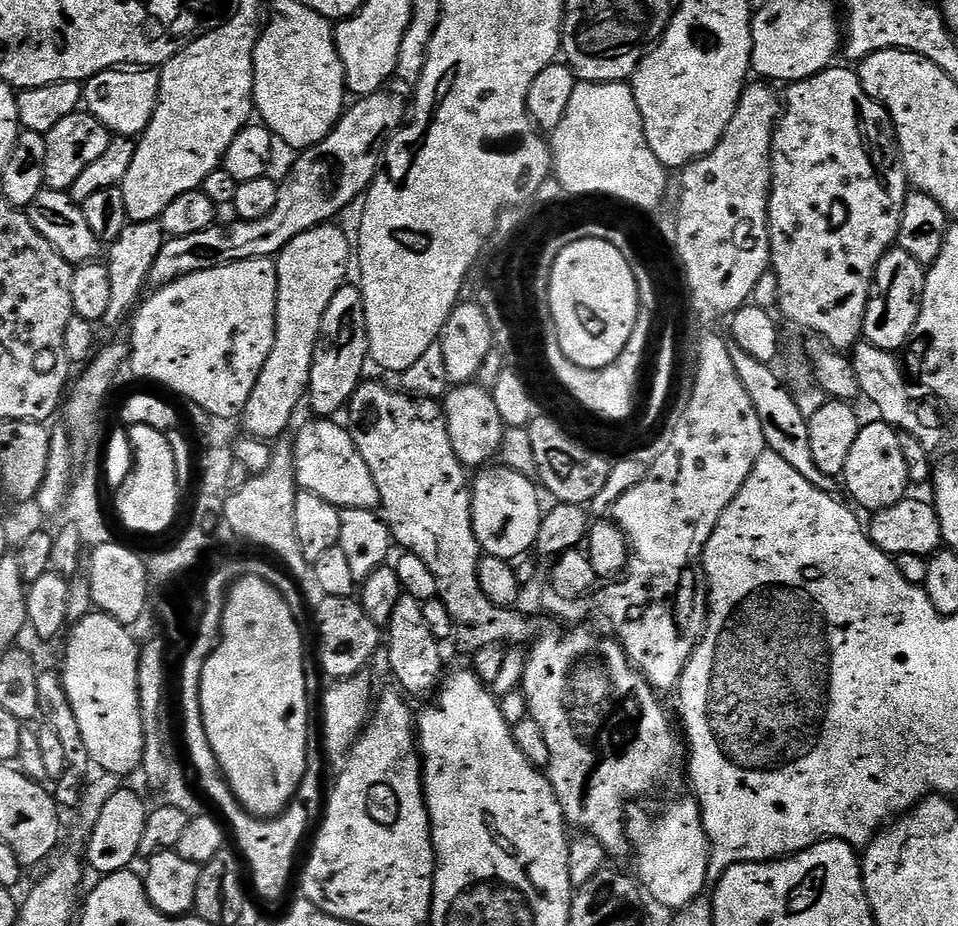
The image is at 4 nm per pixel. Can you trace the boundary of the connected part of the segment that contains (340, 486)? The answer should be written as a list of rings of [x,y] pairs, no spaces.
[[[312,418],[309,424],[301,426],[296,440],[291,441],[292,465],[296,471],[296,483],[303,491],[318,494],[318,498],[330,502],[341,510],[346,508],[354,510],[379,509],[380,495],[378,494],[378,486],[374,486],[374,474],[370,474],[370,466],[366,466],[366,458],[362,458],[362,454],[358,454],[347,427],[343,423],[335,424],[336,422],[332,418]]]

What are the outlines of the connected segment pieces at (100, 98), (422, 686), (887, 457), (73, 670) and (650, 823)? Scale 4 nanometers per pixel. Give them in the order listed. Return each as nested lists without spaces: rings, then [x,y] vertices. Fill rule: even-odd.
[[[121,66],[107,68],[105,72],[94,74],[83,81],[83,103],[87,111],[107,126],[108,131],[117,136],[139,137],[146,130],[156,109],[156,99],[160,93],[160,74],[152,66]]]
[[[403,594],[398,598],[386,625],[386,652],[387,648],[388,664],[392,667],[397,682],[401,684],[399,687],[409,697],[416,696],[419,692],[432,694],[437,691],[438,685],[446,676],[444,656],[440,653],[442,644],[434,638],[434,634],[430,634],[430,626],[426,626],[424,606],[418,598]]]
[[[879,418],[873,420],[873,424],[865,423],[858,438],[854,438],[854,446],[850,449],[850,458],[846,458],[842,477],[846,492],[867,510],[894,506],[905,499],[907,492],[904,491],[910,488],[906,458],[902,458],[901,433]]]
[[[99,610],[89,612],[71,628],[64,648],[62,679],[86,741],[89,761],[95,767],[97,764],[101,773],[127,778],[144,762],[144,727],[138,702],[140,648],[125,625]]]
[[[691,795],[684,796],[681,800],[670,801],[657,816],[651,816],[644,808],[629,807],[626,812],[626,831],[631,851],[633,853],[636,851],[635,875],[649,897],[652,895],[664,908],[679,910],[705,895],[704,884],[709,883],[708,835],[704,824],[700,821],[700,806]]]

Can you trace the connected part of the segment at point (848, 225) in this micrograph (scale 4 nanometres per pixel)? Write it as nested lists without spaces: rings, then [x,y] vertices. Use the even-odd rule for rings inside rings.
[[[829,66],[824,71],[814,74],[812,77],[808,77],[805,80],[800,80],[796,83],[789,83],[782,96],[782,111],[779,120],[776,122],[776,133],[772,135],[772,189],[768,195],[768,233],[770,234],[770,242],[772,243],[772,262],[770,265],[771,271],[776,271],[776,300],[780,303],[779,315],[789,320],[792,324],[797,324],[800,328],[805,328],[806,331],[818,334],[823,338],[831,347],[837,350],[848,350],[853,347],[861,339],[864,331],[864,314],[866,312],[866,302],[868,301],[868,295],[872,289],[872,278],[876,273],[876,260],[870,258],[870,260],[857,260],[855,254],[874,254],[873,257],[879,258],[885,256],[888,253],[889,248],[893,247],[897,243],[896,235],[900,229],[900,223],[902,222],[902,206],[904,205],[904,199],[909,194],[910,185],[908,183],[908,175],[904,172],[904,165],[900,163],[898,155],[898,149],[894,143],[893,137],[884,133],[884,124],[886,128],[886,113],[882,105],[876,103],[876,101],[870,99],[866,94],[866,90],[862,86],[859,75],[855,71],[852,72],[848,68],[836,68],[837,66]]]

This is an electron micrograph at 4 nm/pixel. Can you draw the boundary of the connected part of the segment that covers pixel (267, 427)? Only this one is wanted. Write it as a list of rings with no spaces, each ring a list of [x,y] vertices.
[[[332,222],[319,224],[317,228],[298,234],[275,257],[278,288],[274,346],[248,395],[246,406],[240,410],[240,428],[245,435],[269,442],[279,439],[278,436],[289,426],[294,410],[307,395],[322,314],[329,308],[337,290],[343,287],[348,259],[354,256],[347,234],[336,226]]]

